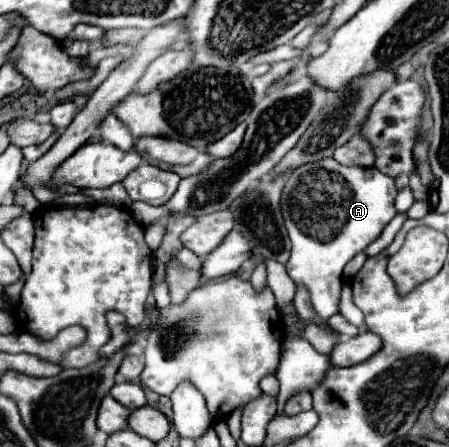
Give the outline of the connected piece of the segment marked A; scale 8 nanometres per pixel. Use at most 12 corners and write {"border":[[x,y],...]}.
{"border":[[326,157],[292,171],[286,269],[320,319],[394,219],[394,179]]}

